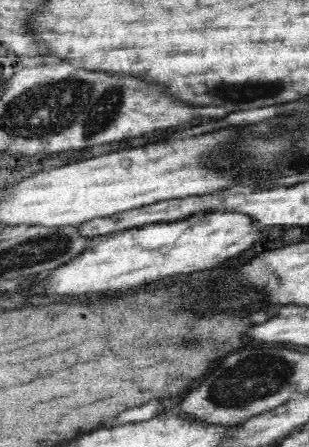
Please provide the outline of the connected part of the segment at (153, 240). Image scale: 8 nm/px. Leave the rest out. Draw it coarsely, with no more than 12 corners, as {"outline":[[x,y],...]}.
{"outline":[[230,210],[96,236],[32,294],[138,290],[260,238]]}

